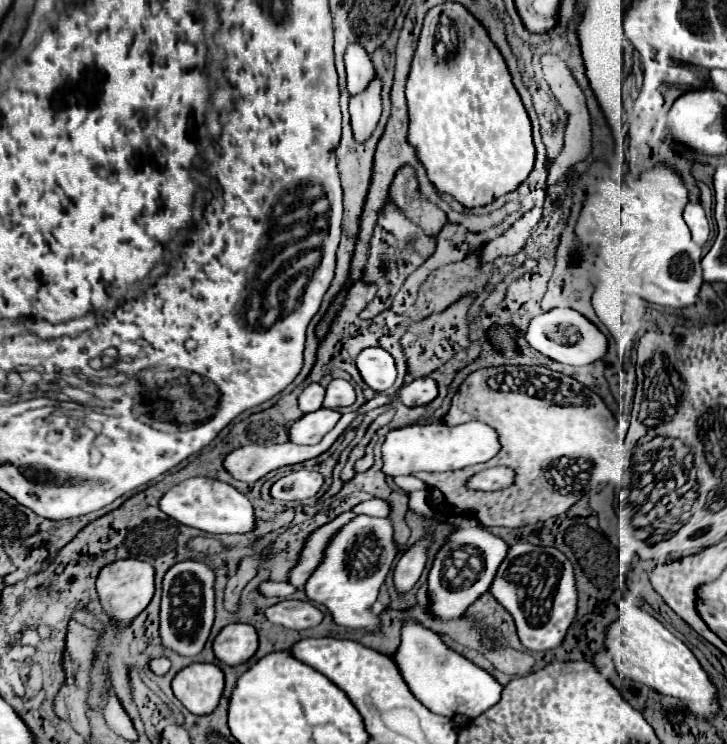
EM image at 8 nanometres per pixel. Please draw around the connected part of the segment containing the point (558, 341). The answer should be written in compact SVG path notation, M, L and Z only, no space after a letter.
M552 309L534 317L528 327L526 341L542 355L566 365L590 365L602 359L608 349L608 339L604 333L600 333L594 323L574 309Z

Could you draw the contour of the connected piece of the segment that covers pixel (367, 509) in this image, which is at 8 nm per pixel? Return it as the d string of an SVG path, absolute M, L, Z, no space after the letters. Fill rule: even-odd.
M368 499L364 503L358 503L352 511L356 515L360 515L360 513L364 513L364 515L388 515L390 507L388 507L388 501L384 503L384 499Z

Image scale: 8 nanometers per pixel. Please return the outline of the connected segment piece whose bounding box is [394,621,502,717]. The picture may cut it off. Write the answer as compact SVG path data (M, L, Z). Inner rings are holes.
M406 621L402 627L402 643L394 653L404 681L413 695L432 713L446 717L468 715L478 717L500 701L502 685L484 669L452 651L442 639L416 621Z

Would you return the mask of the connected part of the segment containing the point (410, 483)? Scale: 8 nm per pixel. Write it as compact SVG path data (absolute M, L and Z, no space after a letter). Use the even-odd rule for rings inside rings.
M396 477L394 481L396 481L396 485L398 485L400 489L404 489L406 493L412 493L412 491L416 491L416 489L426 489L426 485L424 485L418 477Z

